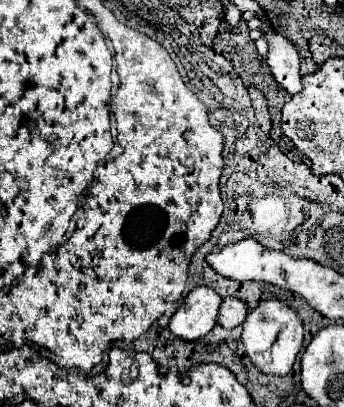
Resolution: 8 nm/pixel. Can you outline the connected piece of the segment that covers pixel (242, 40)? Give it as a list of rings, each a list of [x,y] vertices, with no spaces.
[[[223,20],[221,26],[219,26],[219,32],[217,32],[217,38],[213,40],[213,48],[215,48],[215,52],[223,54],[229,62],[233,62],[233,66],[235,66],[235,70],[237,70],[237,74],[239,74],[239,78],[243,80],[245,86],[257,86],[257,88],[267,96],[267,100],[269,100],[269,114],[271,114],[273,118],[279,116],[279,114],[281,114],[281,108],[279,108],[279,106],[281,106],[283,100],[285,100],[285,98],[283,98],[285,90],[273,80],[269,68],[265,66],[263,58],[259,56],[259,52],[257,52],[257,48],[255,48],[255,42],[249,38],[247,22],[245,22],[245,20],[239,20],[237,26],[231,26],[231,24],[227,24],[227,22]]]

